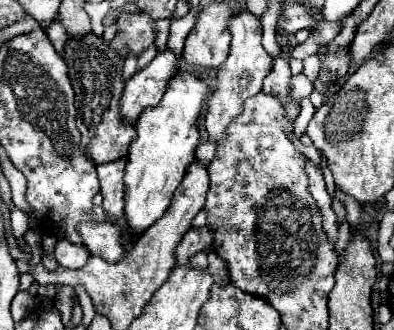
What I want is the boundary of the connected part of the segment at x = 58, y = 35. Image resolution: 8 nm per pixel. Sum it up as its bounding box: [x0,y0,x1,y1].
[47,23,67,55]

